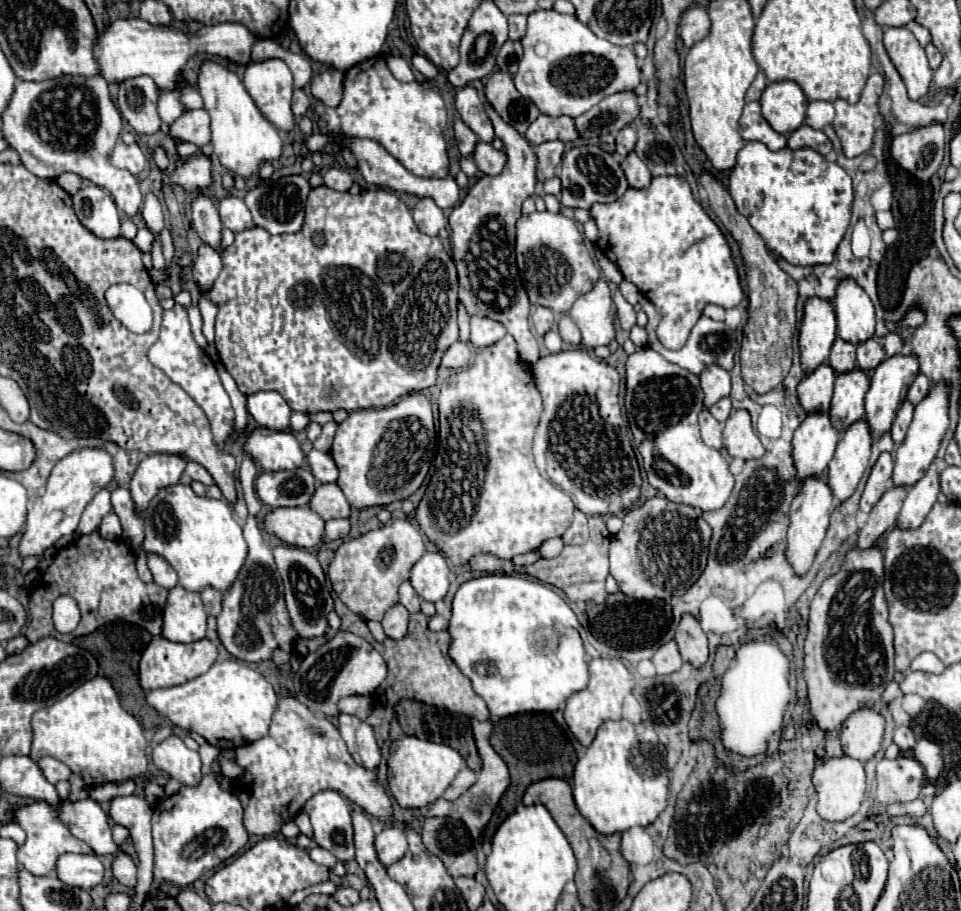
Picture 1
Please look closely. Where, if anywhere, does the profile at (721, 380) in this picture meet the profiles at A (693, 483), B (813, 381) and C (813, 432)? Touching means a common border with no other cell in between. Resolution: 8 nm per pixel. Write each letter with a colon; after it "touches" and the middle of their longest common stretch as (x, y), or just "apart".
A: touches (702, 391)
B: apart
C: apart

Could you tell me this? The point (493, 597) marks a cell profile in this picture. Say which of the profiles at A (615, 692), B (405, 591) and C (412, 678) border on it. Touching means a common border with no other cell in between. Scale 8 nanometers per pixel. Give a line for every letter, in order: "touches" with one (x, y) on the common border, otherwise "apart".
A: touches (587, 684)
B: apart
C: touches (466, 675)

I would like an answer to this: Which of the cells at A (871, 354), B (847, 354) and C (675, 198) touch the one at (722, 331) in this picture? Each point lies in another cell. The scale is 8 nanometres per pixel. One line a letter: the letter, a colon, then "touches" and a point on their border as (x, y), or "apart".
A: apart
B: apart
C: touches (657, 325)

